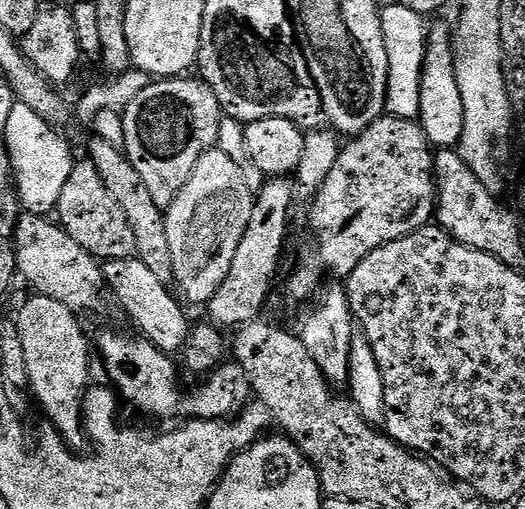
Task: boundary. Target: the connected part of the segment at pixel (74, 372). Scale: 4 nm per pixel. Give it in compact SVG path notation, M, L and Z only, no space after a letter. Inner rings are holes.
M33 296L21 310L21 346L25 352L29 386L38 402L45 408L45 414L50 418L46 419L73 448L81 448L77 446L87 442L83 407L85 395L91 386L89 342L77 320L78 315L68 310L59 300L42 296Z

